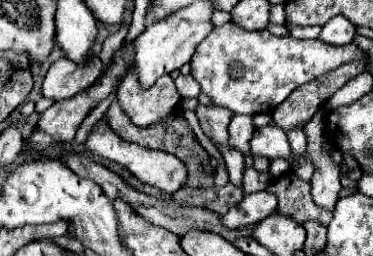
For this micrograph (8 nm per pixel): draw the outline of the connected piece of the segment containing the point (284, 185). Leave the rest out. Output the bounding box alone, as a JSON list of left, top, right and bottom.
[268,172,332,226]

